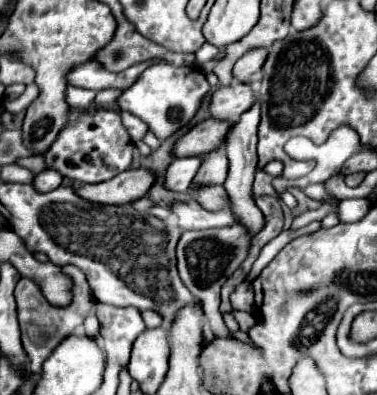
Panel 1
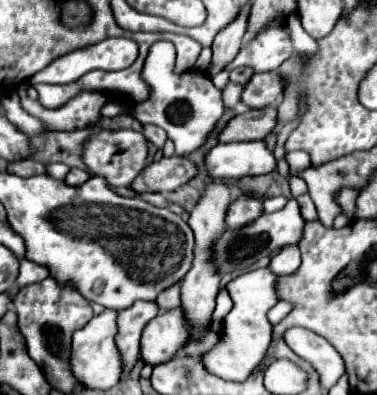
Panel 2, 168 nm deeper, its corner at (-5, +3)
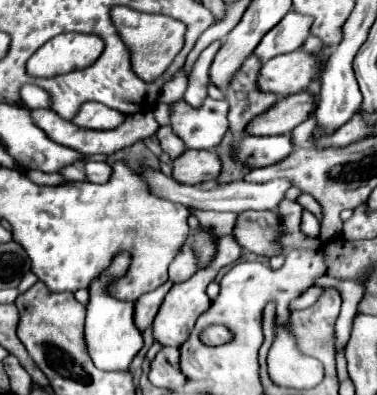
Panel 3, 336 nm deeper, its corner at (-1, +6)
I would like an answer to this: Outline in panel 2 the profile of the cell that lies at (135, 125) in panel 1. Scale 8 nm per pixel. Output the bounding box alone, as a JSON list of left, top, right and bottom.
[143,124,167,148]

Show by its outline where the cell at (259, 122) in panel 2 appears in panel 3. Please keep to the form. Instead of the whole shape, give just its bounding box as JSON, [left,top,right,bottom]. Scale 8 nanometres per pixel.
[247,91,315,135]

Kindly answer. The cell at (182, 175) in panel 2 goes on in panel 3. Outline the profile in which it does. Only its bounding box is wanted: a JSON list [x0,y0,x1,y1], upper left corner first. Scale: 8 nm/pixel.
[173,149,221,185]

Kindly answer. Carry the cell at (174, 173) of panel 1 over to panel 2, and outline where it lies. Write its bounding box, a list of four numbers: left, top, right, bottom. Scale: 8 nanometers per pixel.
[205,142,275,178]

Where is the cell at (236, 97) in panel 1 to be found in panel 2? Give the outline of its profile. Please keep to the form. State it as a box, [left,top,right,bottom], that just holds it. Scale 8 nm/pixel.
[241,72,283,108]

